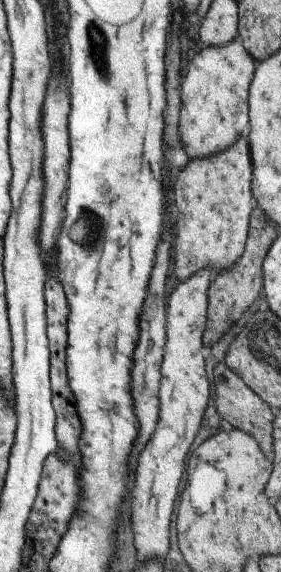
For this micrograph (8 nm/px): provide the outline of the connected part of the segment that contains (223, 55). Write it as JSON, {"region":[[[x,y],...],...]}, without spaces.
{"region":[[[239,40],[222,46],[207,46],[187,63],[179,85],[179,121],[177,131],[189,159],[221,153],[229,147],[247,125],[247,87],[253,75],[253,61]]]}

